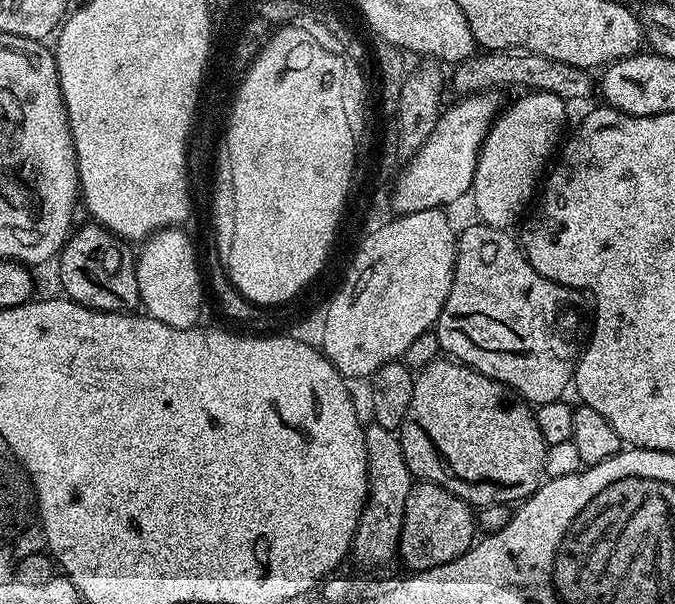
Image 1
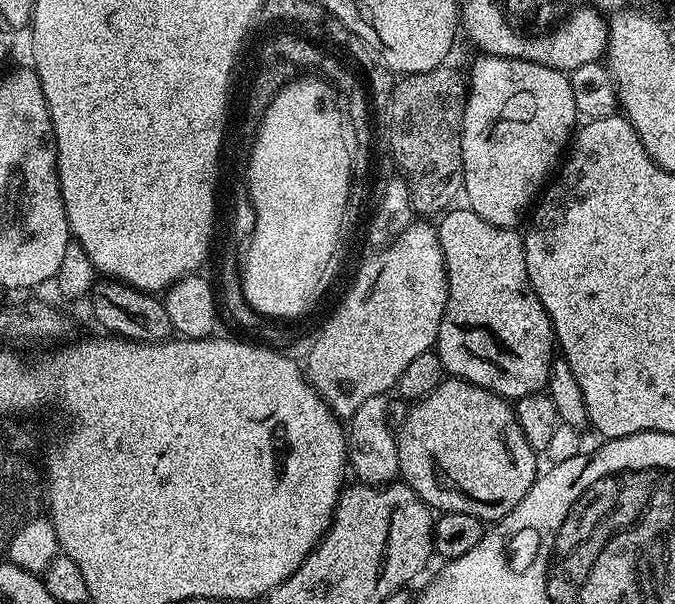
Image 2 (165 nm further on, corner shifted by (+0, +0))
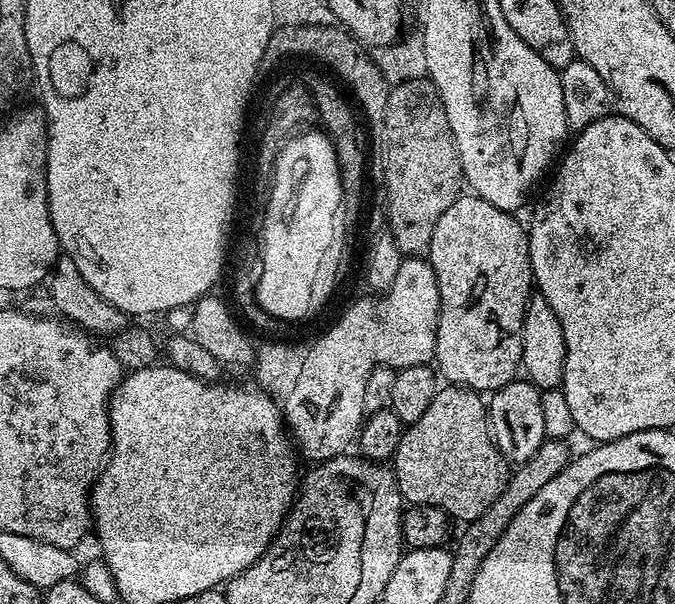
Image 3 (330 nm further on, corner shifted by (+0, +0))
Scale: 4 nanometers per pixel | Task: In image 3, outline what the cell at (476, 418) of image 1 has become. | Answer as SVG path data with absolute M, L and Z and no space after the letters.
M444 386L426 406L426 414L416 424L403 429L394 457L396 485L409 505L422 508L441 508L453 521L471 522L483 515L503 493L510 477L509 461L498 450L488 426L488 405L485 397L470 388Z

